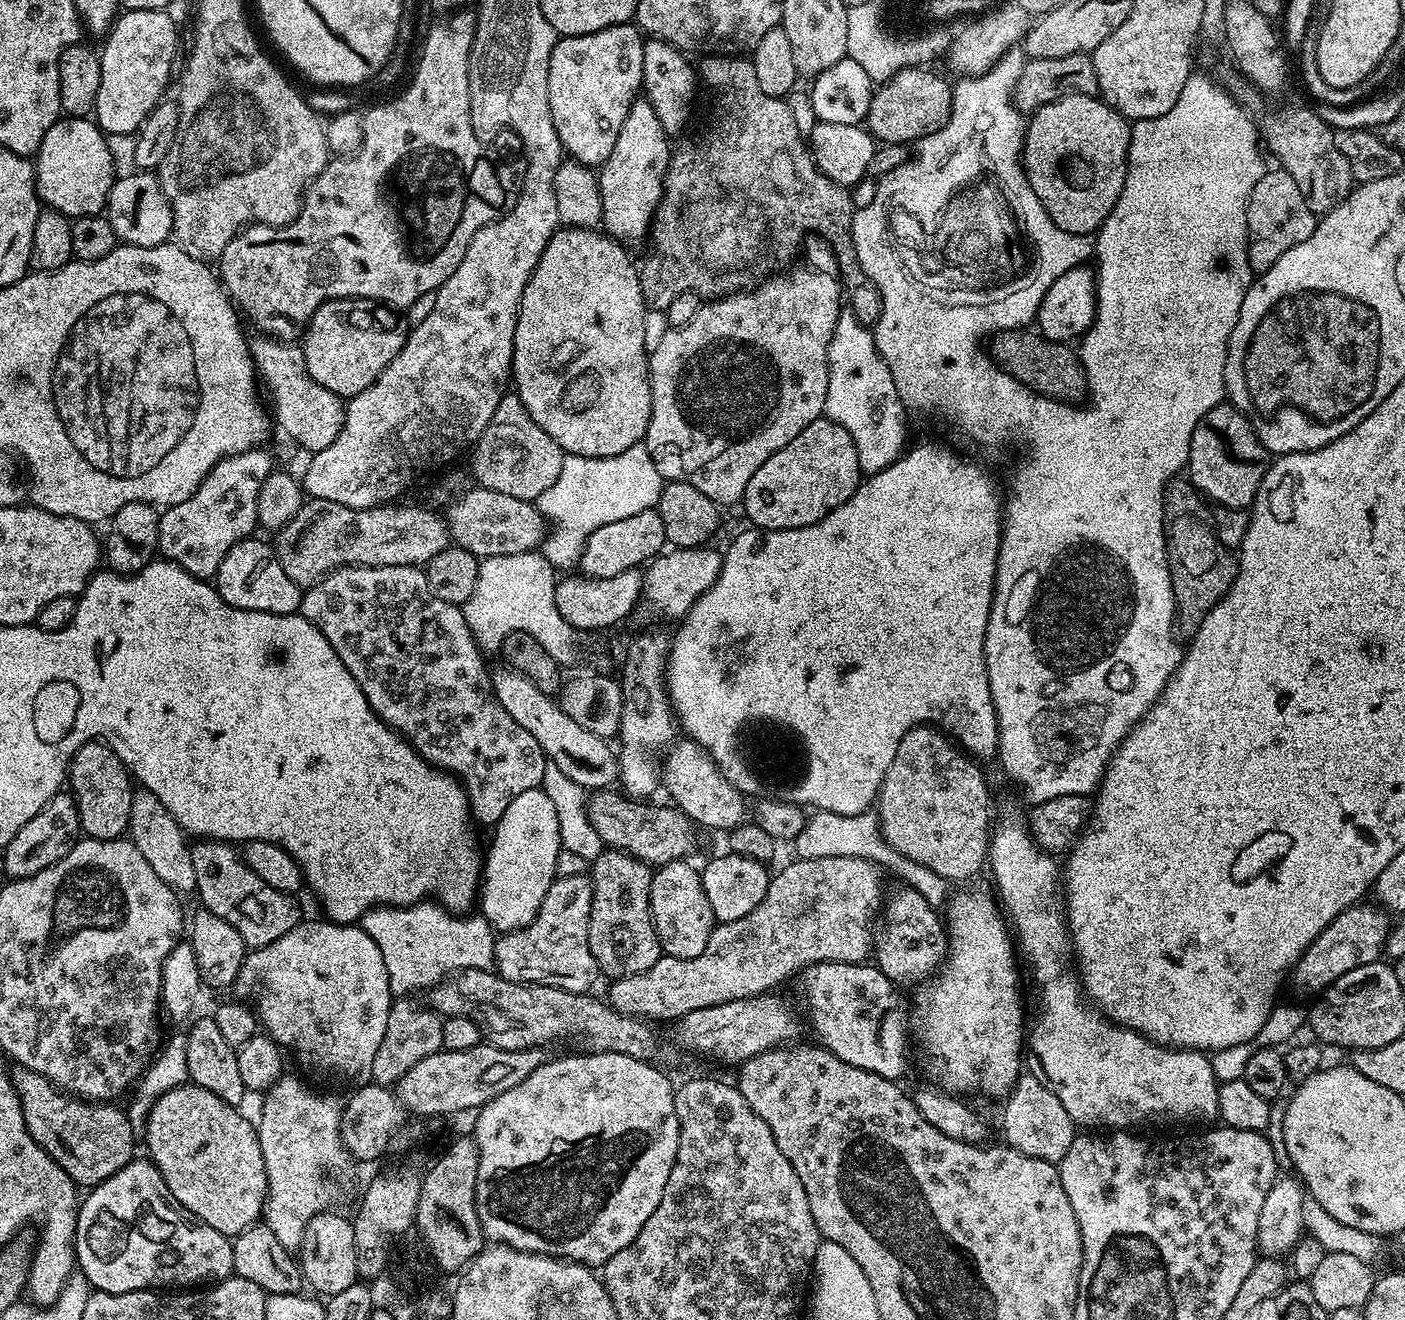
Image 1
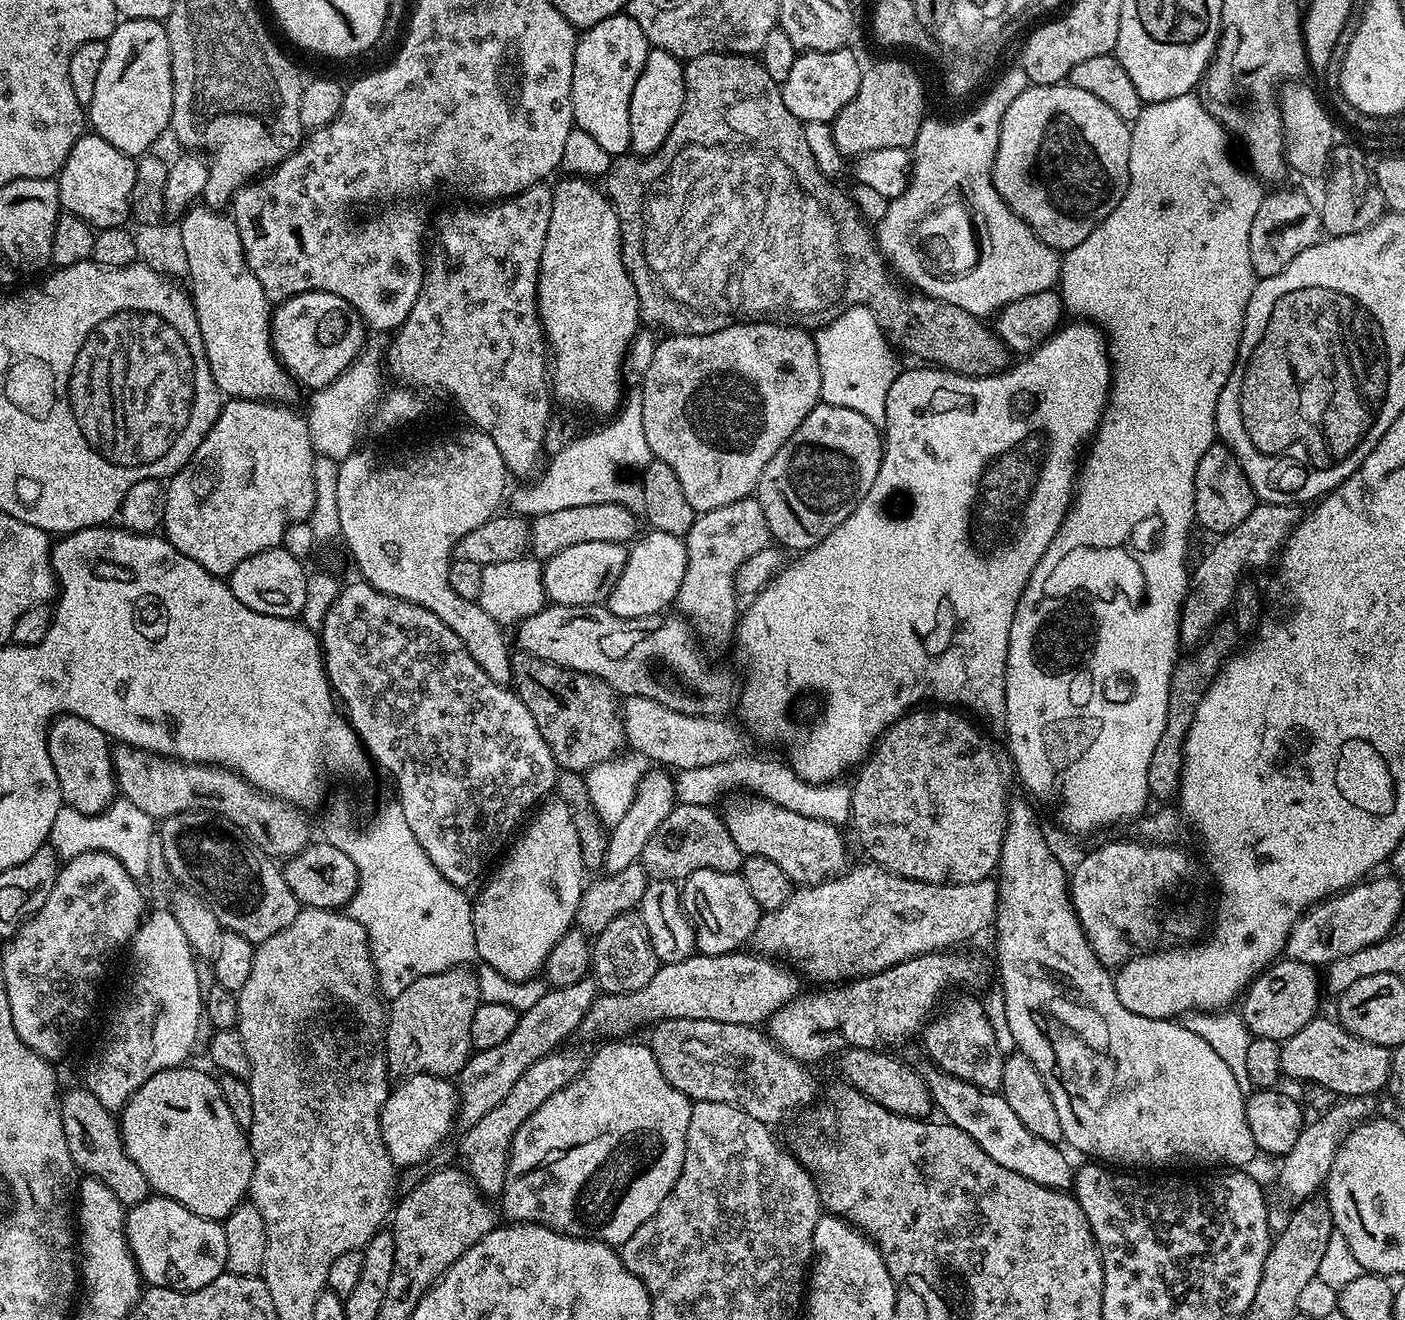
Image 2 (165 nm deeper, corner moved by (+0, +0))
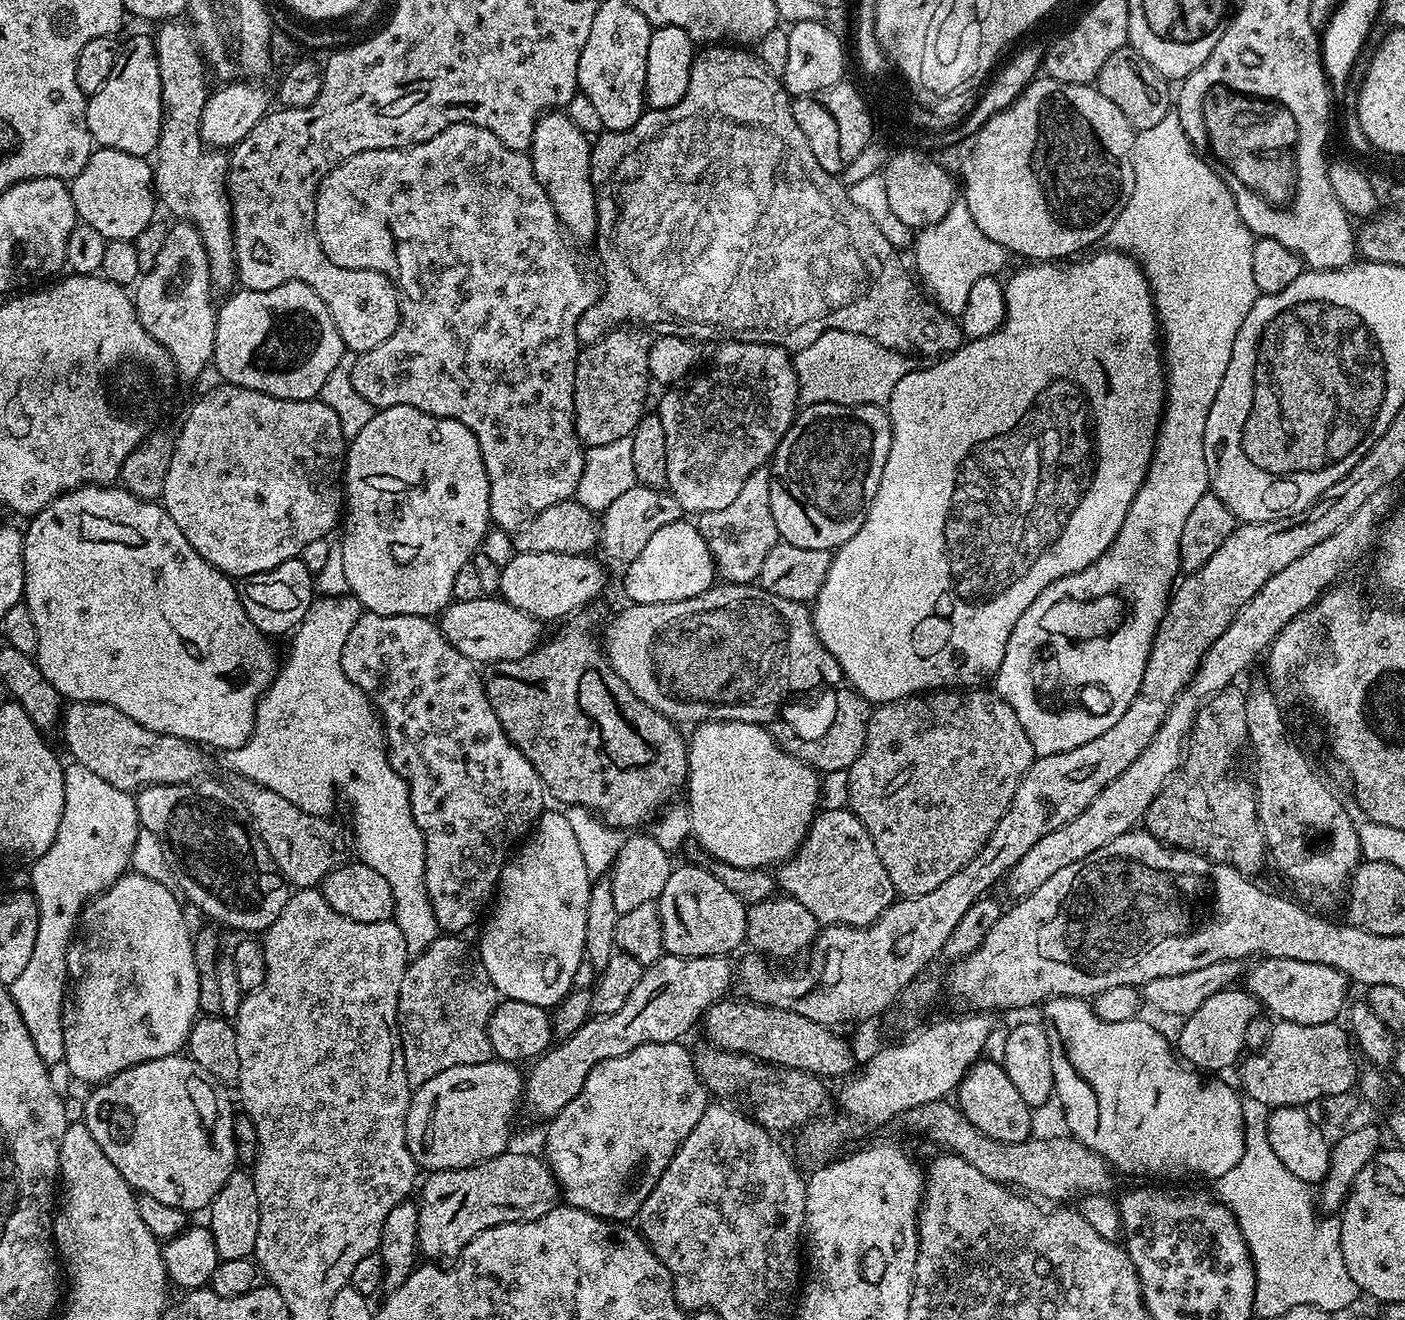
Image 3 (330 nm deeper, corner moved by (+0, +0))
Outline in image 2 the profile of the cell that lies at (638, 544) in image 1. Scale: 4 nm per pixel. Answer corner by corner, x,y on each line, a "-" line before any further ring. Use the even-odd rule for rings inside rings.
582,542
579,546
558,550
558,554
554,554
542,564
547,599
562,606
604,604
614,582
618,582
626,566
629,551
628,544
618,542

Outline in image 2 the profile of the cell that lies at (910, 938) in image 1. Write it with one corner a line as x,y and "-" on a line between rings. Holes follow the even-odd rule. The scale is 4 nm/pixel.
979,999
956,1000
942,1012
933,1015
922,1029
924,1048
932,1058
931,1063
954,1078
970,1082
987,1092
997,1091
1002,1082
1005,1054
999,1050
983,1003

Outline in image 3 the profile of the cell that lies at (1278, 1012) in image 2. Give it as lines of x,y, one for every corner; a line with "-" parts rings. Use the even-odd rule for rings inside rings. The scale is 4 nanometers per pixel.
1233,986
1224,988
1218,994
1212,994
1210,998
1206,998
1202,1002
1202,1006
1198,1006
1198,1010
1194,1010
1194,1014
1190,1014
1183,1023
1181,1023
1184,1025
1180,1028
1180,1048
1178,1044
1179,1055
1183,1057
1191,1067
1197,1070
1203,1070
1208,1074
1223,1073
1220,1072
1223,1068
1230,1067
1232,1063
1235,1065
1237,1061
1241,1059
1240,1052
1243,1053
1245,1051
1244,1039
1246,1038
1246,1030
1249,1029
1250,1022
1256,1015
1258,1015
1258,1001
1251,992
1245,990
1243,987

